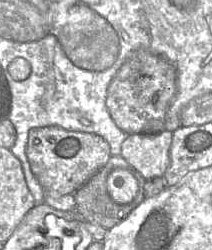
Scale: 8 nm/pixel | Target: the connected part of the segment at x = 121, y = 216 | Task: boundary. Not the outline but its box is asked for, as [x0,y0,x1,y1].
[73,155,145,230]

